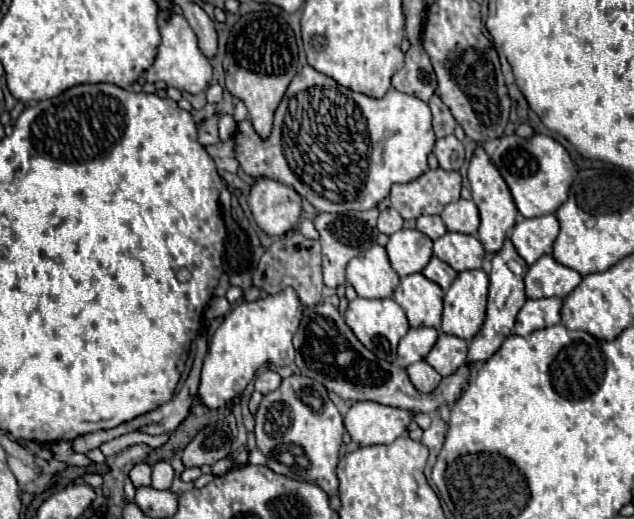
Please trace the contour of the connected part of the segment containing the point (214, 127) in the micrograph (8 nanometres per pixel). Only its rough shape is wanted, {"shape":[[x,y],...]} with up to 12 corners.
{"shape":[[218,114],[198,128],[202,146],[220,142]]}

